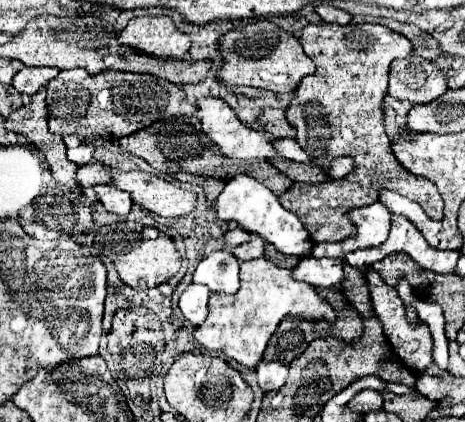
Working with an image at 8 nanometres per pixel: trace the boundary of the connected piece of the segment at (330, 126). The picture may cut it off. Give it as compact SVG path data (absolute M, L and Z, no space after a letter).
M330 23L308 25L302 29L300 41L304 53L316 63L316 73L302 79L286 111L288 123L296 129L296 143L312 155L312 163L324 173L332 165L332 159L340 155L352 157L356 167L342 179L326 175L328 179L322 183L292 183L292 187L278 197L280 203L304 223L314 243L352 237L356 225L348 219L348 211L376 203L380 189L390 189L418 201L430 219L440 221L444 217L444 201L436 185L400 167L384 131L388 65L396 57L412 55L412 43L384 25L362 23L348 23L344 27Z

